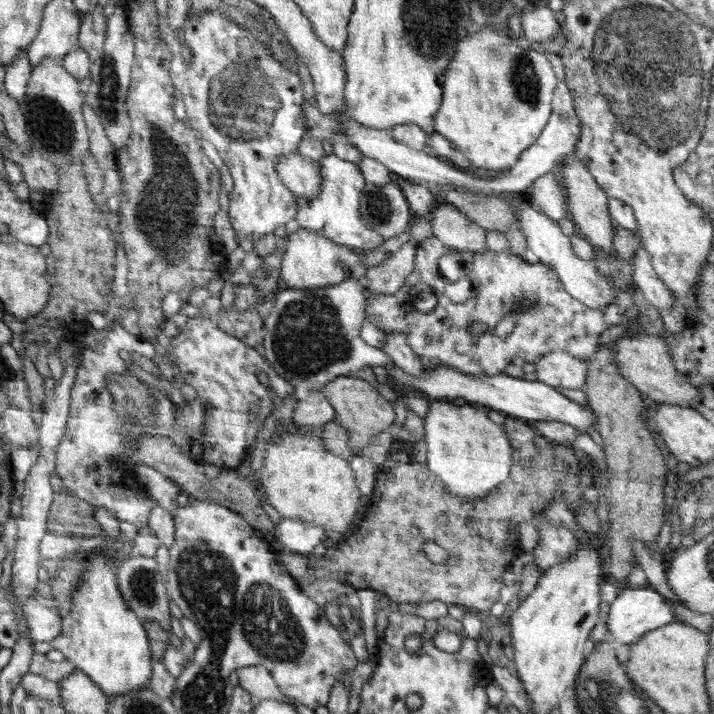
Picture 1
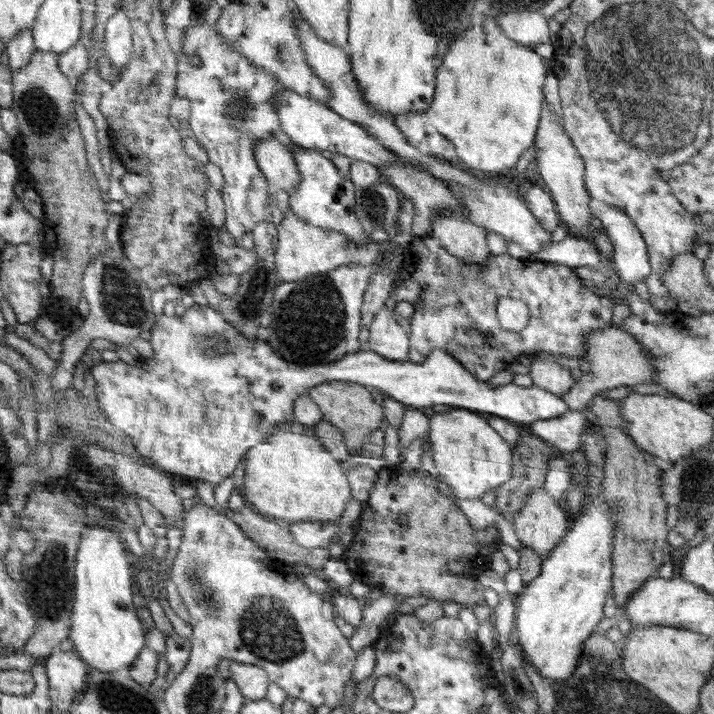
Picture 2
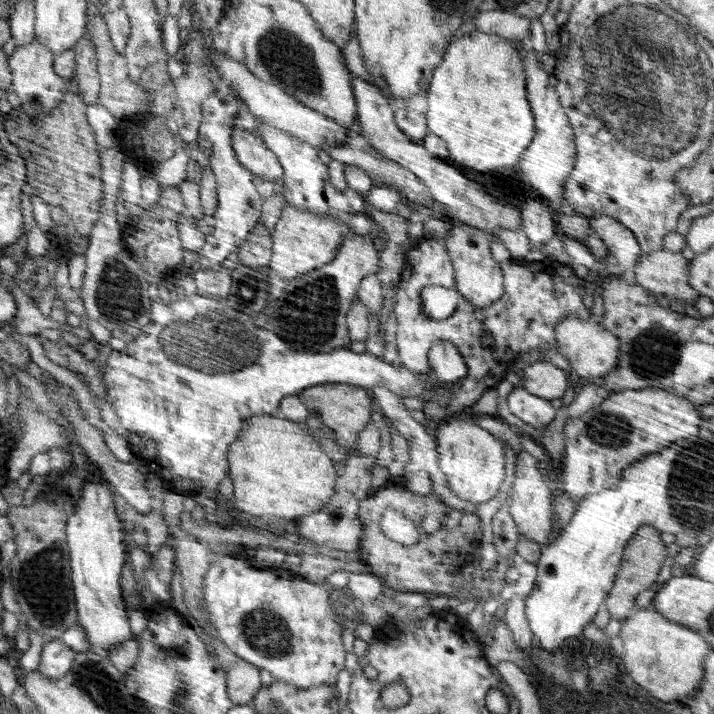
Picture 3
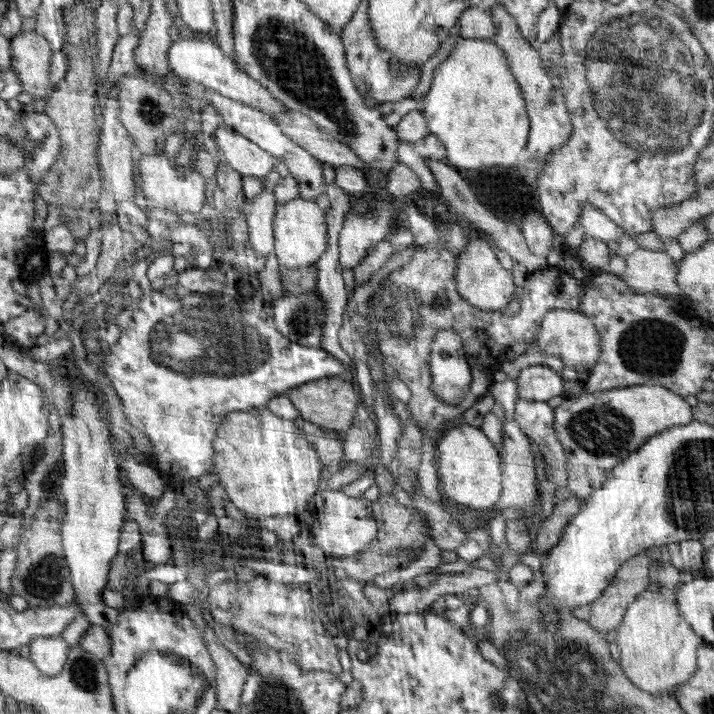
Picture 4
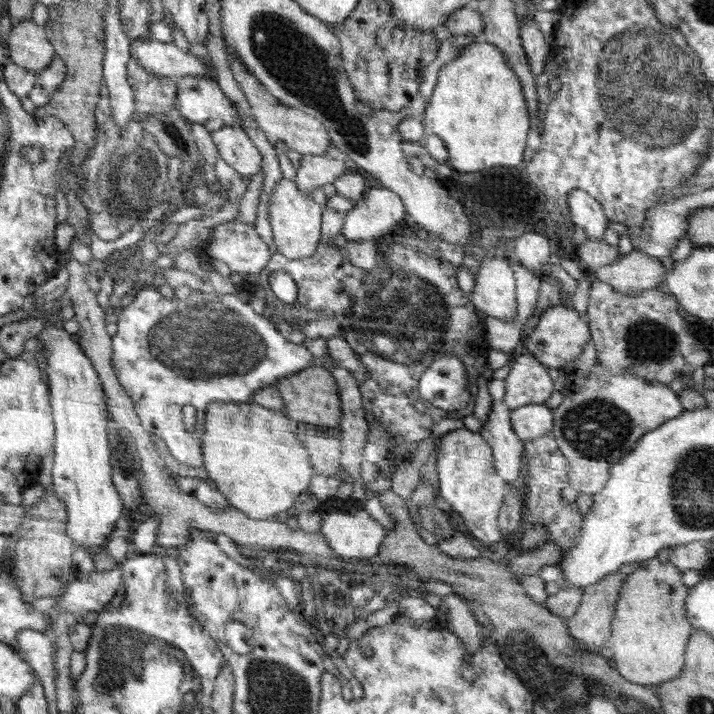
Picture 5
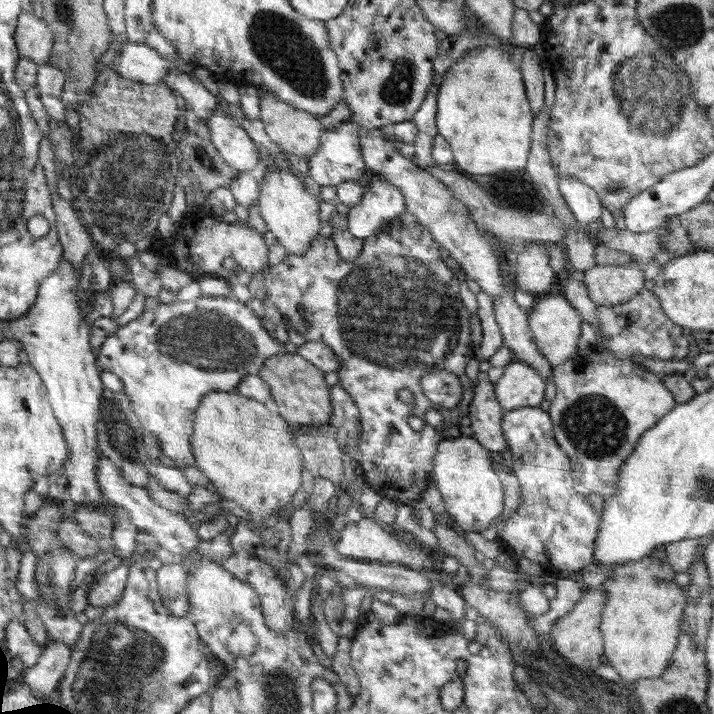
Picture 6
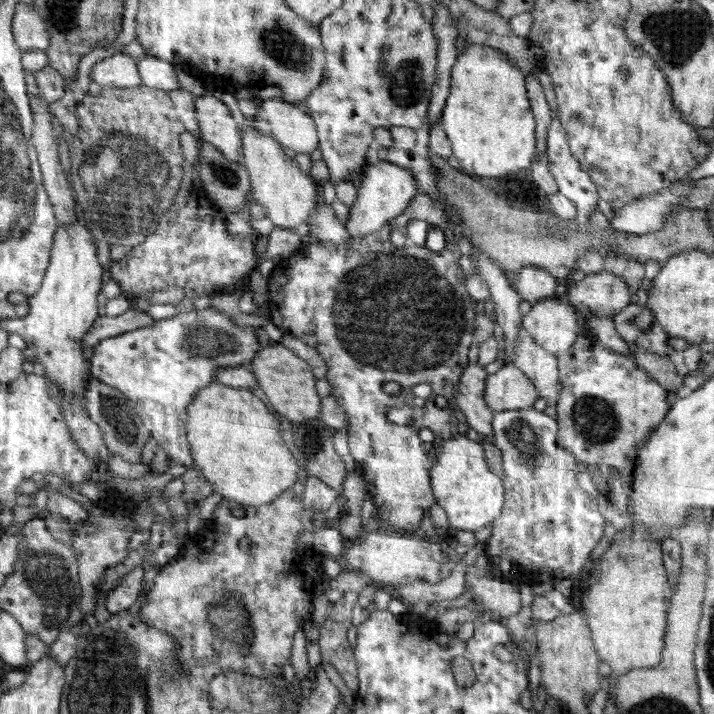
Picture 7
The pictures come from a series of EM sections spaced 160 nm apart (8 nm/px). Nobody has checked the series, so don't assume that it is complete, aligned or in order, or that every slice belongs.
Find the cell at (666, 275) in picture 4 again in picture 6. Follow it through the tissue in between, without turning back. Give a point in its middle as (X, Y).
(608, 285)

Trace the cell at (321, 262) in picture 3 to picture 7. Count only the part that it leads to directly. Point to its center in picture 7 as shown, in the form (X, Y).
(289, 195)

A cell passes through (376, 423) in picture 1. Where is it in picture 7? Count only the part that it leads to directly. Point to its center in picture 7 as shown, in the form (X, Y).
(288, 382)

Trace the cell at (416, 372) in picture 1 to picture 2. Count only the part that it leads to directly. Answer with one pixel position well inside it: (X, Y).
(387, 337)

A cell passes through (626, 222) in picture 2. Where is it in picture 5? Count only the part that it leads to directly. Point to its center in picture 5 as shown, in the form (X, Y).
(586, 212)

